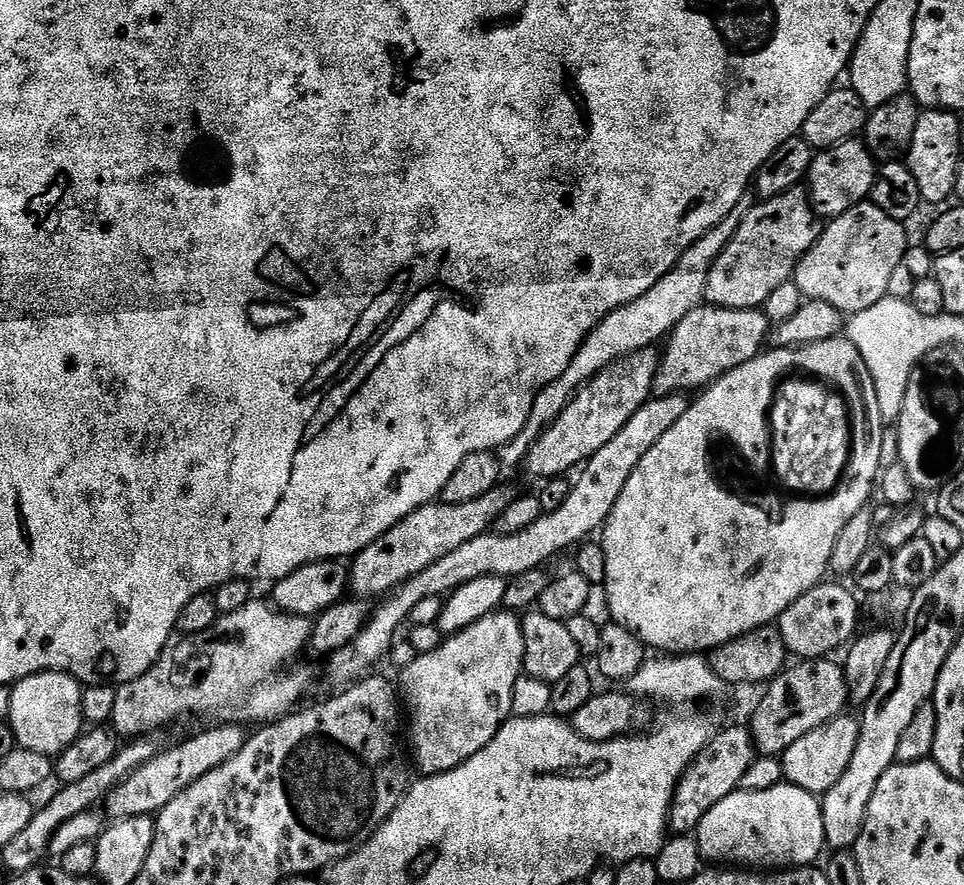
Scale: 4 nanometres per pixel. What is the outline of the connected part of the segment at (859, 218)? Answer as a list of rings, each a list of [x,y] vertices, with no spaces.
[[[861,202],[846,210],[840,216],[831,217],[823,225],[811,248],[796,261],[794,265],[794,283],[801,297],[824,302],[837,308],[842,314],[855,314],[874,306],[889,295],[888,283],[901,267],[904,253],[909,251],[908,236],[904,233],[905,225],[899,220],[890,218],[877,204]]]

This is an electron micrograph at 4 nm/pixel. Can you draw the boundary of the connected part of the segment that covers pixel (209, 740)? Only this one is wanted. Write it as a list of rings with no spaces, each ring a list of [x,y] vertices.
[[[220,722],[215,725],[217,728],[208,728],[181,744],[176,744],[172,749],[161,750],[153,760],[141,765],[140,768],[125,777],[120,784],[117,784],[106,796],[108,812],[116,820],[125,820],[131,816],[152,816],[159,813],[182,790],[190,787],[198,778],[202,778],[230,759],[238,749],[243,746],[246,739],[246,732],[243,732],[241,725],[236,722]]]

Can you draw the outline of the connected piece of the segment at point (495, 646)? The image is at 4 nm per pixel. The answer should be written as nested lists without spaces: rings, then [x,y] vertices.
[[[497,610],[469,628],[449,635],[433,652],[421,652],[404,668],[398,692],[406,709],[406,736],[412,739],[412,756],[421,777],[437,776],[465,764],[496,736],[512,706],[514,682],[522,675],[524,643],[521,617],[515,611]]]

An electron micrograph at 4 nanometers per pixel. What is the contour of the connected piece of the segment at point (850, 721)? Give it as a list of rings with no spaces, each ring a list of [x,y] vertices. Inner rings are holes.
[[[841,714],[835,720],[827,720],[822,726],[810,730],[794,746],[790,746],[782,754],[784,780],[813,794],[829,792],[850,766],[850,758],[856,749],[860,737],[860,726],[857,717]]]

